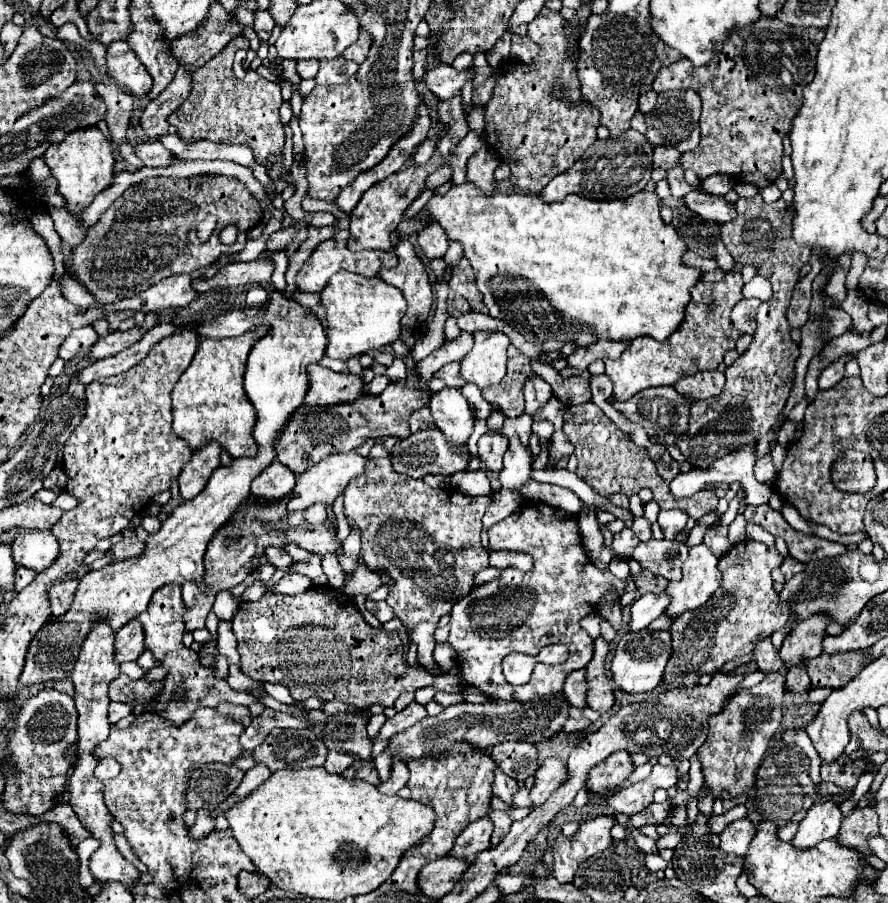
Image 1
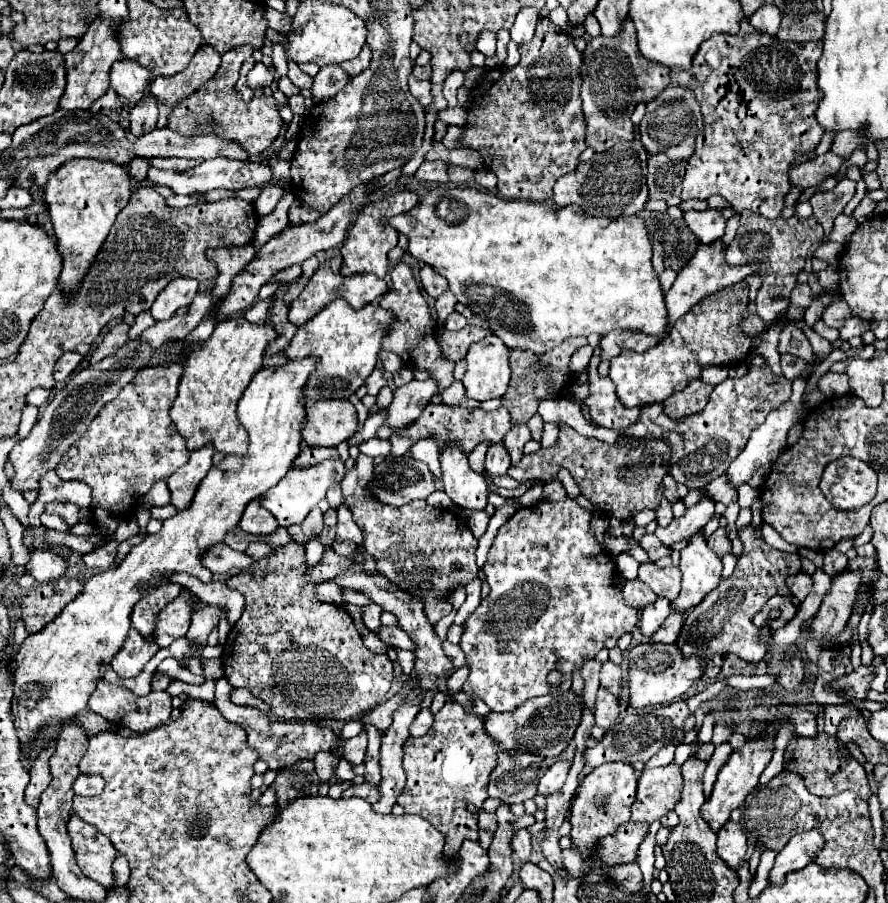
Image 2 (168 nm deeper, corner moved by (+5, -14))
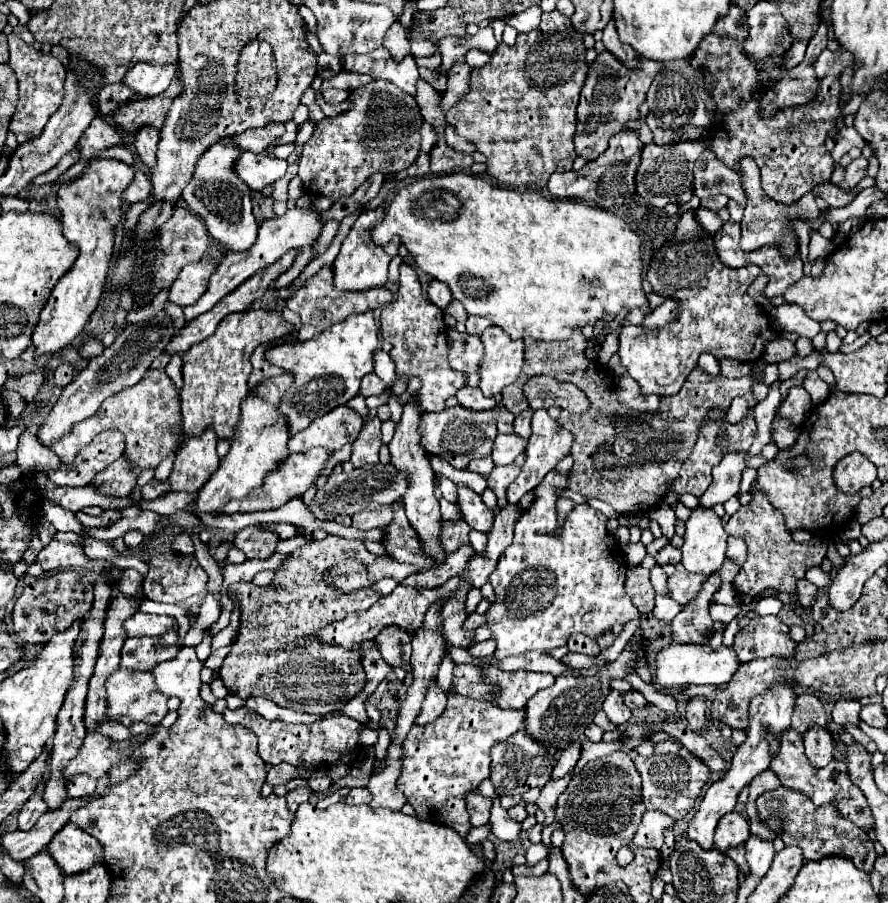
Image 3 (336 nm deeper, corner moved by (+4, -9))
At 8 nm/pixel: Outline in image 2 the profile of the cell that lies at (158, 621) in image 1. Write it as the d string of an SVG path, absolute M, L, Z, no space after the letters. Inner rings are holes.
M165 584L165 586L157 586L155 590L147 592L135 604L135 610L131 614L133 628L139 630L139 634L143 634L143 638L149 638L149 642L155 642L155 636L153 636L155 614L159 614L159 610L163 610L163 606L167 606L173 598L177 598L181 590L183 590L183 586L179 586L179 584Z

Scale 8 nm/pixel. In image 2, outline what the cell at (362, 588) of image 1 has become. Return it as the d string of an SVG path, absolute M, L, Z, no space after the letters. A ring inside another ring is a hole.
M373 602L373 604L367 604L367 606L361 606L361 610L363 610L363 622L365 622L365 626L367 626L371 632L377 632L379 626L381 626L379 616L381 616L383 610L381 610L379 606L375 606L375 602Z

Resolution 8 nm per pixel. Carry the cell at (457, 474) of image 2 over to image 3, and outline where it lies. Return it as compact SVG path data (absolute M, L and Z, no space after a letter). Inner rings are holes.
M458 487L458 493L460 493L458 505L464 521L468 521L468 525L480 533L490 533L494 523L494 513L482 503L480 495L468 487Z

